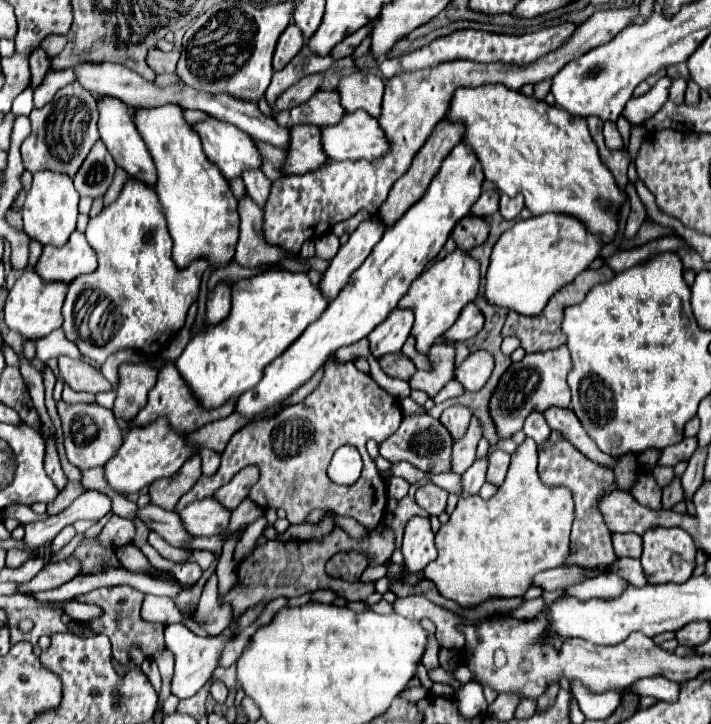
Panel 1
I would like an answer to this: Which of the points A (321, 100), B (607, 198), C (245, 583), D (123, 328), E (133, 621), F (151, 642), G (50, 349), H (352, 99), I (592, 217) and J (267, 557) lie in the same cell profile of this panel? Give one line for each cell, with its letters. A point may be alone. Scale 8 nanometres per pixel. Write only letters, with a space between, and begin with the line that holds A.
A
B I
C J
D
E F
G
H

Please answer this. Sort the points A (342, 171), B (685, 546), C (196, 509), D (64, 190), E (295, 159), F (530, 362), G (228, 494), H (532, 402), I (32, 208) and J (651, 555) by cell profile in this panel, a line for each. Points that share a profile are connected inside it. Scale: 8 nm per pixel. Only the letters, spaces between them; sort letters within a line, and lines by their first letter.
A
B J
C
D I
E
F H
G

